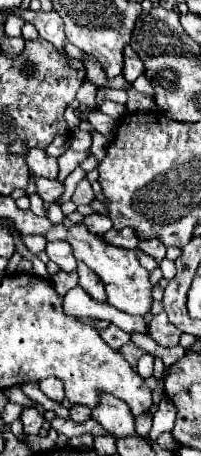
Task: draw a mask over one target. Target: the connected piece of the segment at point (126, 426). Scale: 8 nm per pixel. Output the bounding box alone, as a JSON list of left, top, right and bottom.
[93,394,137,438]

